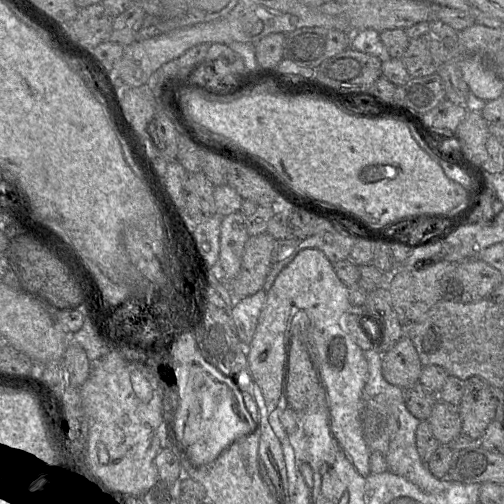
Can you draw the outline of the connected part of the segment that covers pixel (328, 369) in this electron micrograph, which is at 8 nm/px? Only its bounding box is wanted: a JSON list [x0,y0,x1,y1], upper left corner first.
[247,248,370,501]

